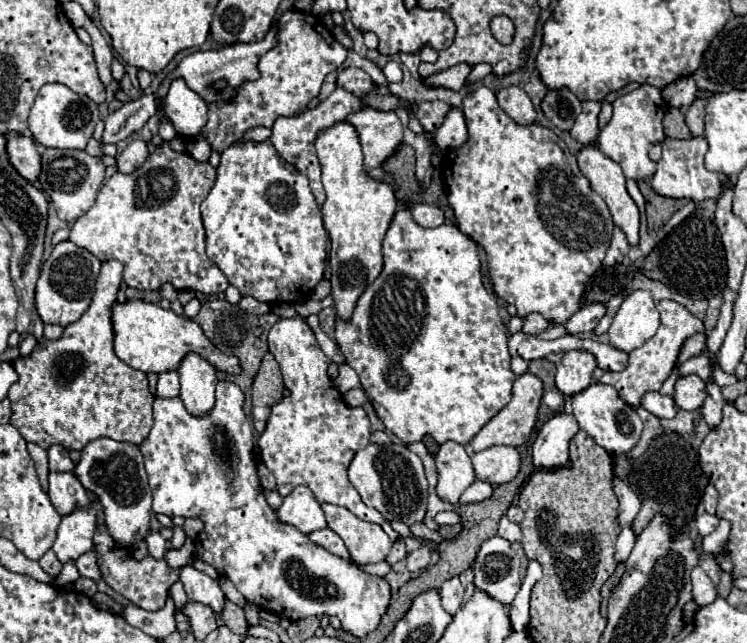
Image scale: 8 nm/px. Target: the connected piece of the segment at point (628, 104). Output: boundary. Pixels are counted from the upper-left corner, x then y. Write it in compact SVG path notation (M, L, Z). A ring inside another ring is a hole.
M642 85L642 87L634 89L632 93L620 95L612 103L612 107L614 107L614 115L612 115L610 123L598 135L598 149L604 155L608 155L610 159L614 159L616 163L620 163L626 179L652 177L652 173L656 171L656 163L648 157L648 151L650 151L652 143L664 139L662 117L668 109L662 99L660 89L656 89L652 85Z

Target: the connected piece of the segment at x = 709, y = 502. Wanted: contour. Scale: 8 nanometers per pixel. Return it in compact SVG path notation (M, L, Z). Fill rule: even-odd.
M708 485L708 489L706 489L706 493L704 493L702 501L704 501L704 507L706 507L706 511L708 511L708 513L716 513L718 491L716 491L716 487L714 487L714 485Z

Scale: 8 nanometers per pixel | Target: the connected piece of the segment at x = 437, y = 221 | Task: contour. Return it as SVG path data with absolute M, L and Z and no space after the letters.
M414 205L412 207L412 215L414 215L414 221L422 227L438 227L444 223L444 211L436 205Z

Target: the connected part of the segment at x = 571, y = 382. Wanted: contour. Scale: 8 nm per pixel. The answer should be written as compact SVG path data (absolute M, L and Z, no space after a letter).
M568 351L558 363L556 387L562 395L576 395L592 383L592 371L596 369L596 357L584 351Z

